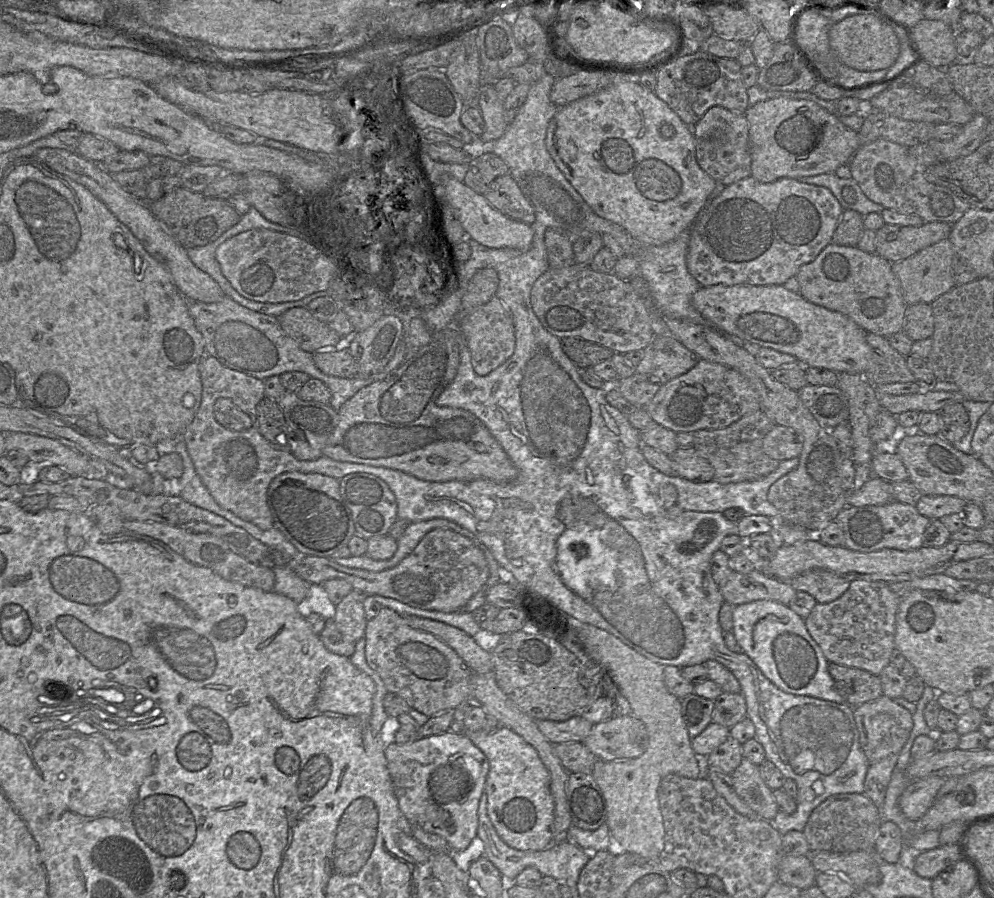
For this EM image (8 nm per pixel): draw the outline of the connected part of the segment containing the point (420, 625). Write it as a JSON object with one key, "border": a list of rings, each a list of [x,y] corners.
{"border":[[[402,616],[405,623],[417,630],[429,632],[450,646],[473,673],[493,672],[491,652],[482,649],[473,637],[453,626],[416,616]]]}

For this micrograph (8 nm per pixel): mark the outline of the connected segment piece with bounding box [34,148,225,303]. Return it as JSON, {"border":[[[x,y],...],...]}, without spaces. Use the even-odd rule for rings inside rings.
{"border":[[[41,148],[36,151],[34,157],[57,173],[83,185],[102,201],[109,211],[130,229],[144,249],[168,269],[173,283],[189,302],[215,303],[224,297],[225,293],[216,281],[192,263],[185,248],[159,223],[149,207],[137,204],[131,194],[125,191],[102,165],[82,157],[75,151],[57,148]]]}

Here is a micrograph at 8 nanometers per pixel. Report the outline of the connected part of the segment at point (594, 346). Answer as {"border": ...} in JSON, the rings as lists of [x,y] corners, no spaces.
{"border":[[[574,337],[562,338],[561,346],[578,368],[590,368],[601,361],[610,359],[614,353],[602,345]]]}

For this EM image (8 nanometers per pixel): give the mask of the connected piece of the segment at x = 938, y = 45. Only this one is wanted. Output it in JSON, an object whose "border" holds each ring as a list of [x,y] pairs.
{"border":[[[923,18],[911,27],[911,37],[922,60],[936,68],[946,69],[958,57],[955,28],[942,21]]]}

